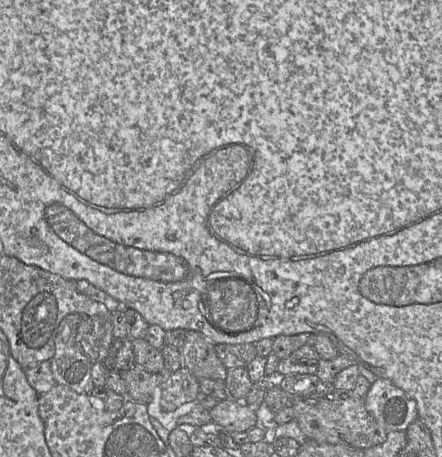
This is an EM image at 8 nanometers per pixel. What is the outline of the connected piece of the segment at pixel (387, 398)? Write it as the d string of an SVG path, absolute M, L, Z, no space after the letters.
M378 378L364 398L368 413L387 432L406 431L418 418L416 402L390 380Z

